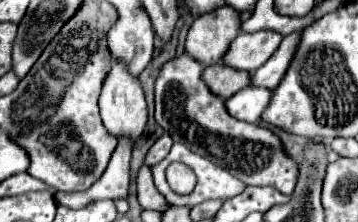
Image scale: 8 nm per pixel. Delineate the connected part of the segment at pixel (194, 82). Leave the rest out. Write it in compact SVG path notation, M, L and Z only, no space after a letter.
M180 54L164 62L154 84L154 102L154 118L174 142L180 142L192 152L210 158L210 162L232 172L236 178L242 178L248 186L272 186L282 194L292 194L298 164L286 156L280 138L268 128L232 118L224 108L224 100L210 94L208 86L202 82L202 66L194 58Z

